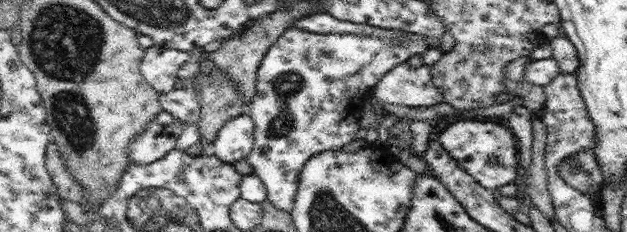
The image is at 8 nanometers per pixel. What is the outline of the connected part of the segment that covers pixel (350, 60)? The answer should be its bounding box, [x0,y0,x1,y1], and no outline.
[245,27,430,212]

